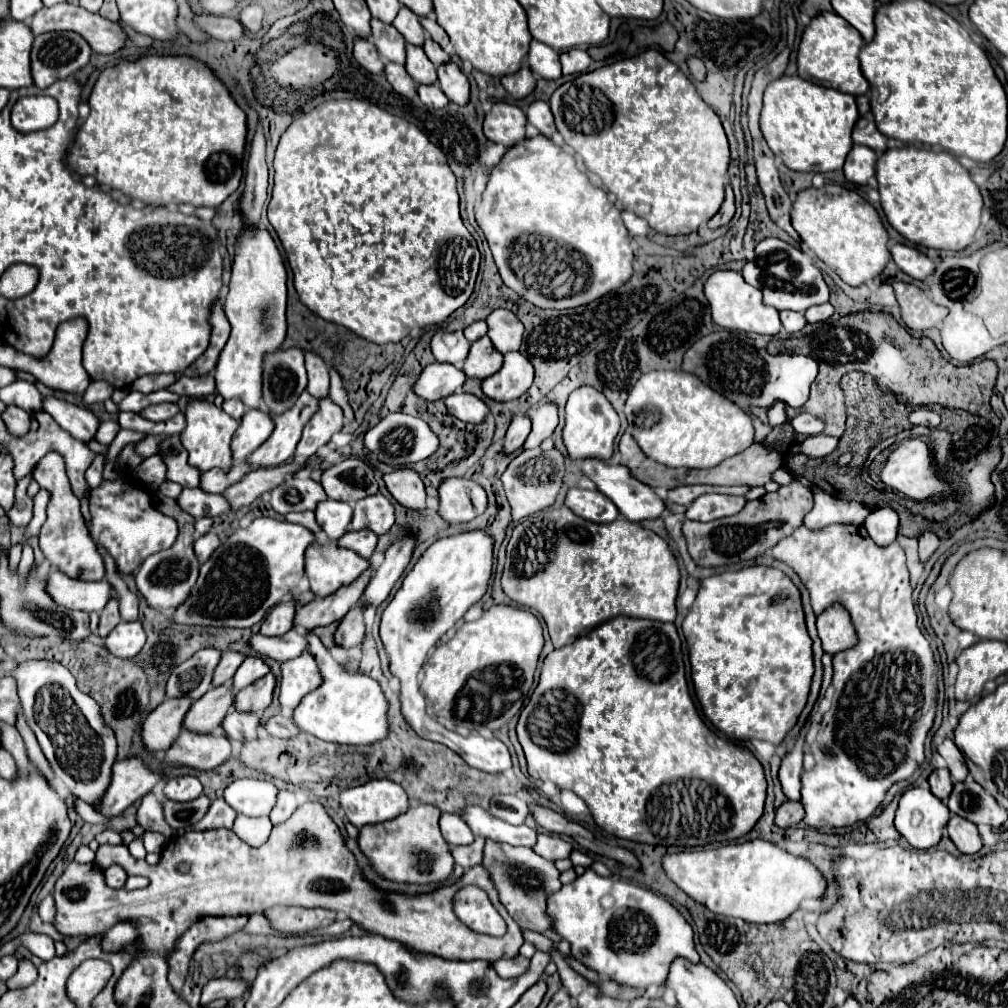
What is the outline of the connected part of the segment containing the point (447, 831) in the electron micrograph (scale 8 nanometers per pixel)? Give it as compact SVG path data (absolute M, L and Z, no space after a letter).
M441 813L439 827L441 827L441 835L445 837L445 841L453 847L455 845L469 845L475 839L469 825L457 813Z

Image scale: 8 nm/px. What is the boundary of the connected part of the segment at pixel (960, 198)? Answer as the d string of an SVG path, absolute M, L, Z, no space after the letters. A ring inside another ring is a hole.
M913 145L901 149L889 149L877 161L877 181L887 221L895 231L899 231L911 243L945 251L963 251L973 243L981 223L983 197L979 193L979 187L973 183L969 171L951 153L917 149Z

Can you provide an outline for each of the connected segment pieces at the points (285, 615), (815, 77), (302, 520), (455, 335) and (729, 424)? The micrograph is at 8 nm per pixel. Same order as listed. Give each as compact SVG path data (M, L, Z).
M295 599L289 601L281 601L277 607L273 607L273 611L267 615L267 619L263 621L259 633L267 635L267 637L279 637L285 635L291 627L293 627L293 611L297 609Z
M821 13L813 17L801 37L799 53L797 53L797 67L799 77L823 83L831 89L849 93L849 95L865 95L869 91L869 81L863 77L859 67L859 51L863 47L863 37L855 27L851 27L843 17L837 13Z
M313 511L287 513L287 515L285 515L285 519L287 519L289 523L299 523L299 525L303 525L303 527L309 527L313 533L319 533L319 531L321 531L321 527L319 527L319 525L317 525L317 521L315 521L315 513L313 513Z
M437 331L431 339L431 351L437 361L463 367L465 355L469 353L469 341L465 339L463 331L453 331L453 333Z
M649 371L641 375L629 393L625 415L641 451L667 467L715 467L753 445L755 435L747 413L685 371Z

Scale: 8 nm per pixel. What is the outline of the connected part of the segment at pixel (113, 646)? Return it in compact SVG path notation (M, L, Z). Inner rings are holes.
M121 621L105 639L105 647L121 659L135 657L143 645L145 631L141 627L141 621Z

